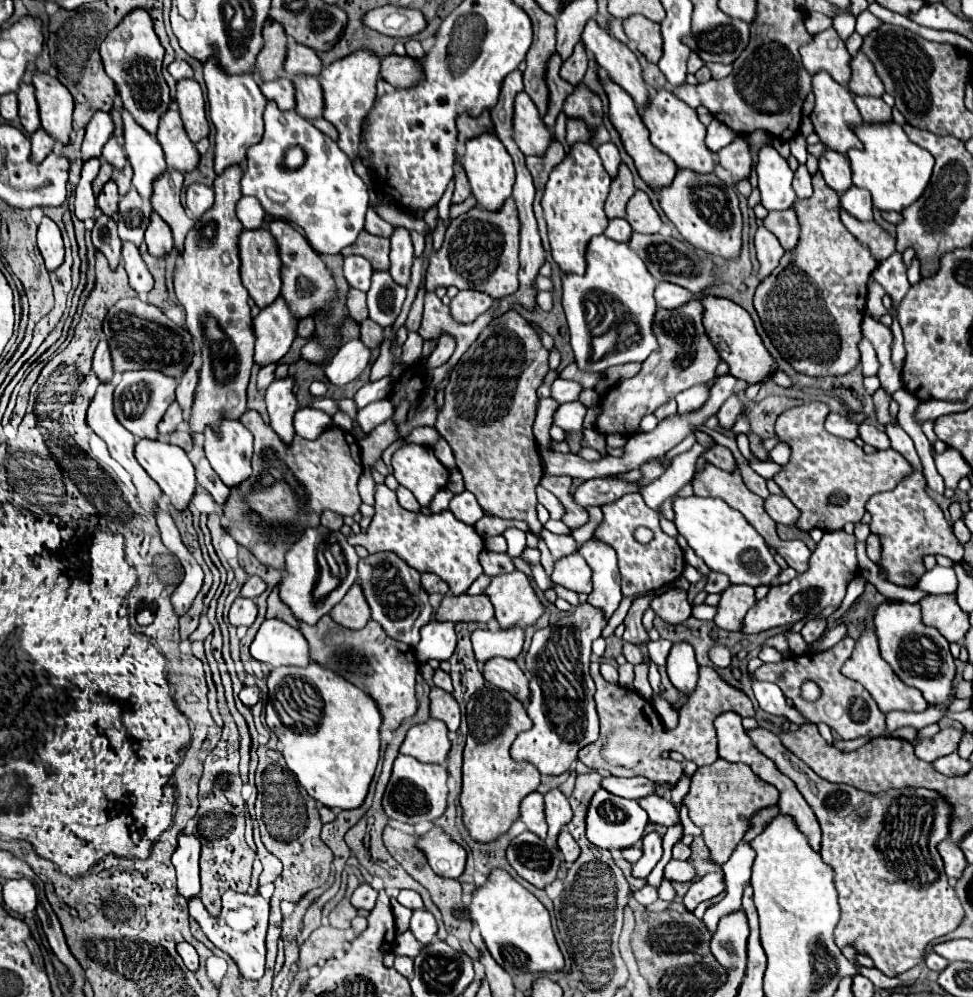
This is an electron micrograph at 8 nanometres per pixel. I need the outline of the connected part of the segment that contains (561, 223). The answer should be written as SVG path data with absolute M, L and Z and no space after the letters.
M575 143L569 147L565 159L553 167L541 205L545 211L545 221L549 229L549 243L553 259L565 273L585 271L585 247L593 235L601 235L607 229L607 215L603 203L609 193L611 177L601 167L597 149L591 143Z

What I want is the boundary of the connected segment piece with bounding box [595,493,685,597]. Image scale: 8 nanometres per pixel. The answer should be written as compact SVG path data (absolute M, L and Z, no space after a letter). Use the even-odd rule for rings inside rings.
M639 493L623 495L621 499L617 499L617 503L607 503L601 509L605 513L605 519L595 529L595 537L609 543L617 551L619 571L621 571L621 587L623 587L625 597L639 595L643 591L661 589L663 585L669 585L671 581L675 581L683 575L685 559L683 559L681 547L677 545L677 539L673 539L661 531L659 513L653 511L651 507L647 507ZM637 527L647 527L653 531L653 539L647 545L639 543L633 537Z

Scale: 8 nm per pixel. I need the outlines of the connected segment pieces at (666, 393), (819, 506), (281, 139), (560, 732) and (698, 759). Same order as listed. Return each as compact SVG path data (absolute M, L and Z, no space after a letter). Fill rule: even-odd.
M693 299L693 303L685 303L685 307L657 309L653 319L653 335L657 335L659 349L641 363L641 371L635 377L621 381L601 395L601 417L597 417L597 431L603 435L621 433L630 436L637 431L643 415L653 413L665 401L675 399L677 393L715 379L715 367L721 359L705 335L701 313L703 305L697 303L697 299Z
M811 401L779 415L775 433L781 441L791 445L791 461L773 481L785 491L785 495L801 511L797 527L809 531L819 527L823 531L843 529L845 523L859 523L865 515L865 503L871 495L895 489L905 475L913 473L913 465L893 449L867 455L853 441L839 439L825 431L823 423L829 407L821 401Z
M267 101L263 119L263 139L247 151L247 165L241 179L243 195L257 197L265 213L271 217L289 221L303 229L307 241L317 253L339 253L357 239L365 225L369 203L367 185L353 171L349 157L337 147L337 143L323 135L311 121L297 115L297 111L281 111L273 101ZM293 143L305 143L307 161L299 169L287 169L283 165L285 151Z
M589 603L577 605L577 609L561 619L557 625L539 629L533 635L533 643L527 651L527 677L531 681L531 703L527 713L533 721L533 729L520 733L511 745L511 757L515 761L527 761L537 767L541 775L561 775L569 771L577 759L577 751L599 737L599 719L595 713L595 683L589 675L591 643L605 629L607 619L589 607Z
M701 667L697 689L689 695L689 701L681 707L681 717L679 717L677 729L665 731L665 741L669 741L669 749L679 751L687 761L695 761L699 767L711 765L719 757L713 721L717 715L721 715L725 711L735 711L741 717L747 717L747 715L753 715L753 705L751 705L751 699L741 689L729 685L717 673L715 667Z

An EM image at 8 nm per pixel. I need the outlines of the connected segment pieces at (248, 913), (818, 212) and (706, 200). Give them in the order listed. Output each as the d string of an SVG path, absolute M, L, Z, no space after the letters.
M227 891L223 895L223 911L211 917L199 899L189 899L189 913L201 925L203 933L211 939L215 947L225 951L239 967L245 979L261 979L265 969L265 933L269 917L269 901L261 895L245 895Z
M819 171L813 175L813 195L809 199L795 201L795 209L801 223L799 243L793 251L785 251L781 263L773 269L773 275L759 283L755 293L755 309L759 313L765 333L771 337L781 357L795 371L811 377L845 375L853 371L861 361L859 341L861 319L867 301L867 277L877 267L877 261L841 223L839 195L823 181Z
M679 169L673 183L659 191L659 203L669 221L693 247L725 259L737 259L737 255L741 255L743 219L739 211L739 197L737 191L719 181L715 173L699 175Z

